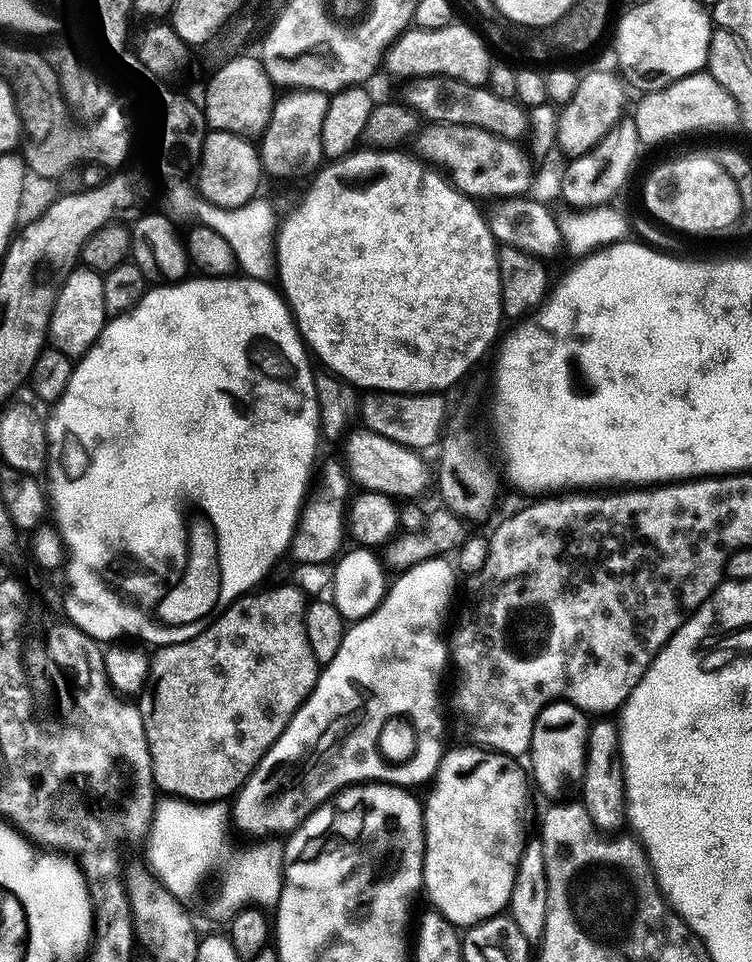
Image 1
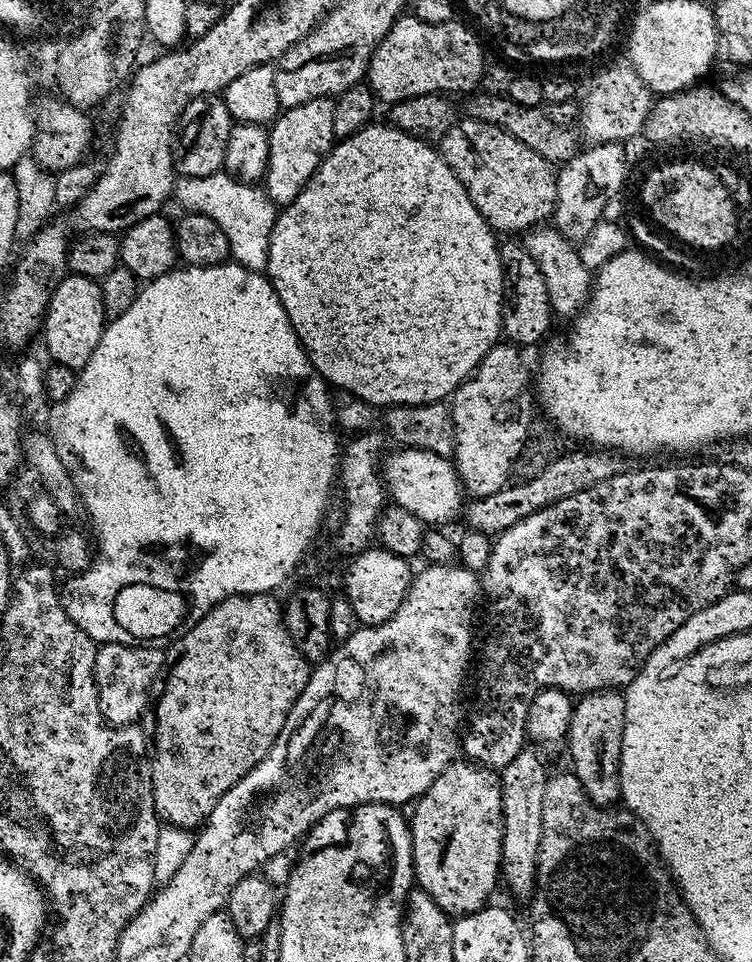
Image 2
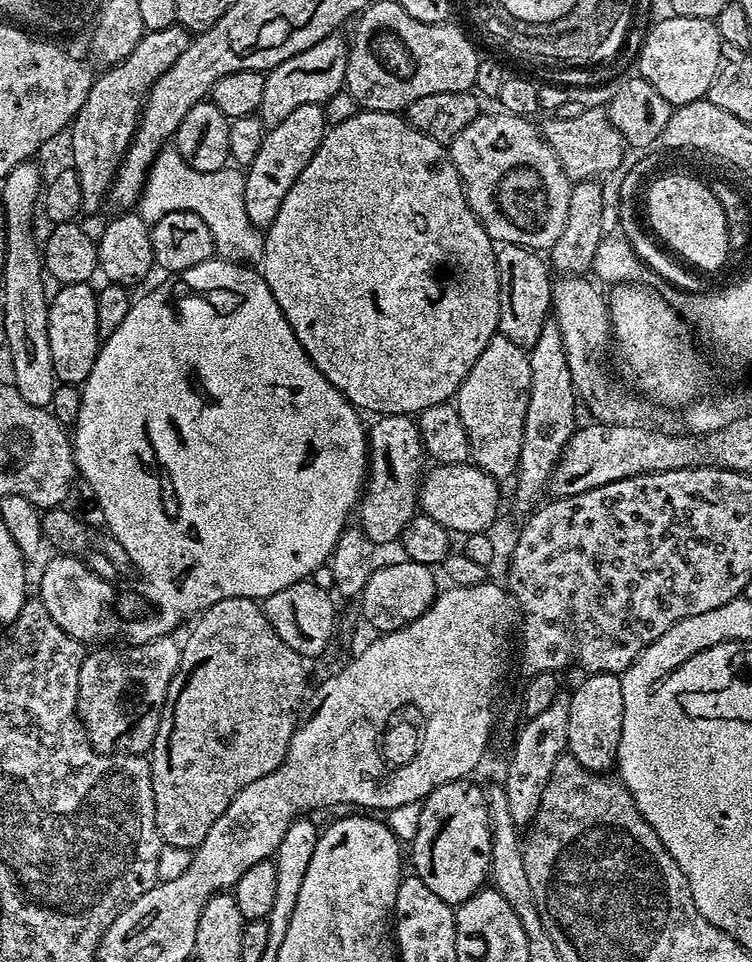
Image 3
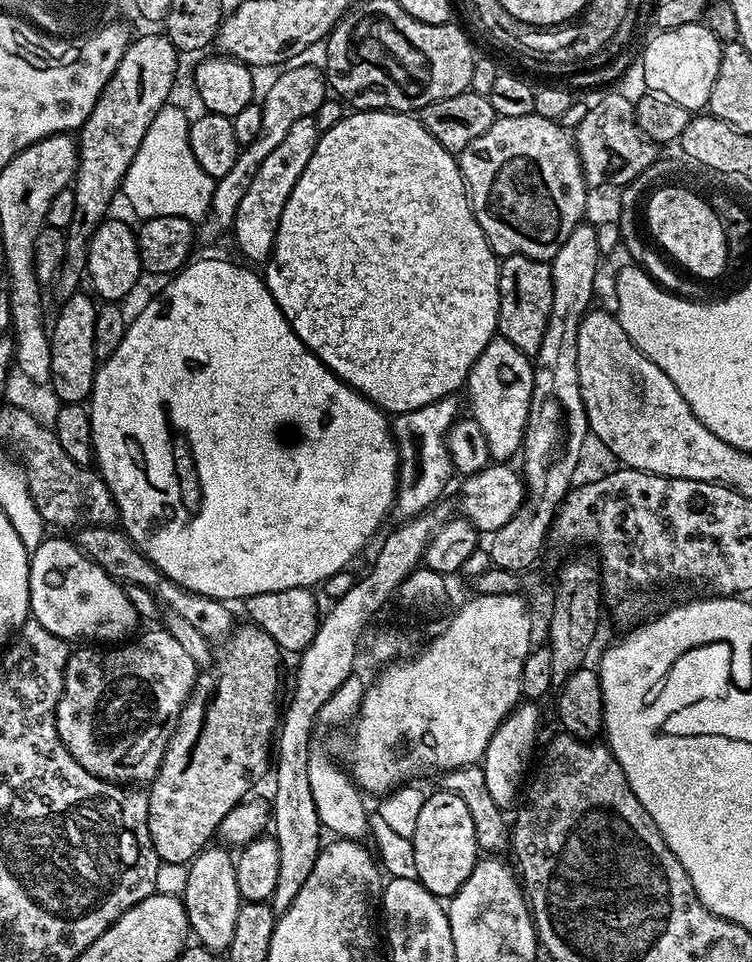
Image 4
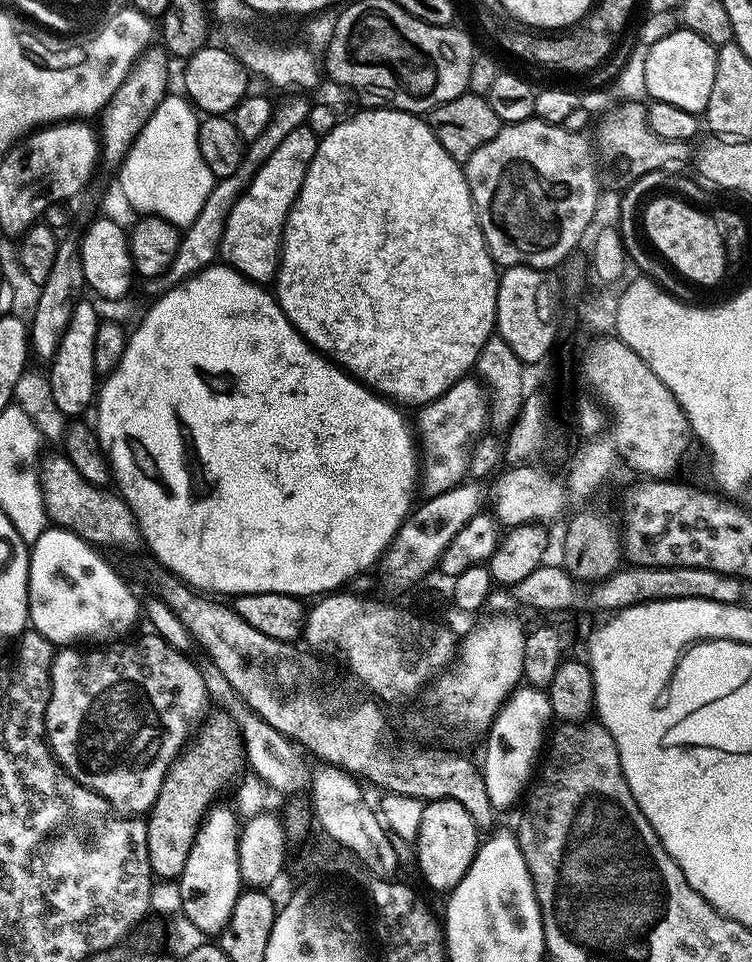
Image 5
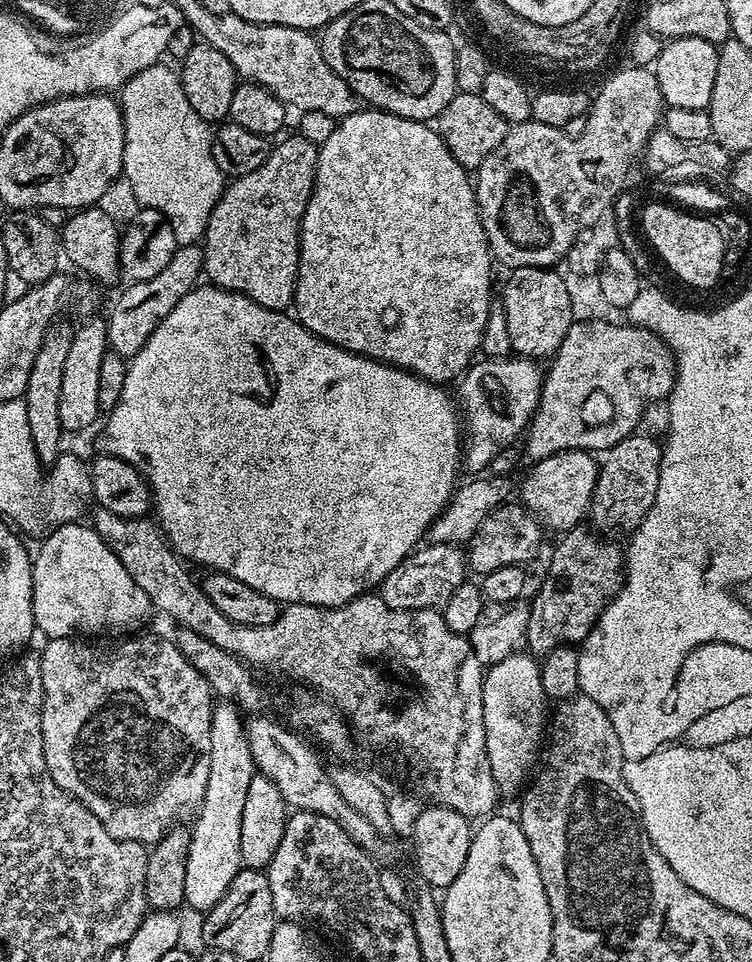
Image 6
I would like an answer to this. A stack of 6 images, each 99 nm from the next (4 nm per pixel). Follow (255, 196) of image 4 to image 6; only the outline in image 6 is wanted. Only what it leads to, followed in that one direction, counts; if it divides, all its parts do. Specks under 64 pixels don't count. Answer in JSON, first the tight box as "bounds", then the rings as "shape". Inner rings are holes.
{"bounds":[202,134,317,312],"shape":[[[298,134],[285,135],[284,141],[273,143],[272,152],[250,174],[237,176],[225,187],[220,201],[208,219],[208,225],[202,237],[204,249],[203,275],[209,276],[211,283],[218,288],[242,294],[258,306],[266,306],[275,312],[291,309],[296,294],[298,278],[298,258],[300,257],[300,223],[312,193],[312,184],[316,180],[317,145],[306,142]]]}

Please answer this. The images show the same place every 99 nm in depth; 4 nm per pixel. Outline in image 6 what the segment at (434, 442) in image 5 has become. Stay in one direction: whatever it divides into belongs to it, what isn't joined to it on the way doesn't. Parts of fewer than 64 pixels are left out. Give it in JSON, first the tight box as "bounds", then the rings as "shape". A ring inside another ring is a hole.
{"bounds":[458,358,544,473],"shape":[[[480,358],[459,377],[458,408],[466,421],[466,468],[472,471],[469,473],[483,473],[496,455],[511,449],[511,444],[525,435],[540,401],[540,387],[544,385],[544,372],[536,364],[539,363],[532,358]]]}

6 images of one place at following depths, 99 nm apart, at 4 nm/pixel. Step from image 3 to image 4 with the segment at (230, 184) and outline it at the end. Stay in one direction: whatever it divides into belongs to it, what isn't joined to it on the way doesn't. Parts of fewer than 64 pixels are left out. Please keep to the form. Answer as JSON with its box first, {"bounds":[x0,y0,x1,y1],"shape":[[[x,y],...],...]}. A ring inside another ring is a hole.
{"bounds":[122,106,216,222],"shape":[[[166,106],[150,122],[150,130],[146,130],[146,138],[142,138],[142,146],[138,146],[138,154],[134,154],[134,162],[130,162],[130,170],[124,175],[122,196],[140,215],[141,221],[155,216],[181,216],[193,222],[200,222],[209,215],[212,207],[212,195],[216,189],[216,180],[202,166],[198,166],[198,158],[194,158],[194,150],[190,150],[190,134],[188,126],[190,116],[180,108]]]}

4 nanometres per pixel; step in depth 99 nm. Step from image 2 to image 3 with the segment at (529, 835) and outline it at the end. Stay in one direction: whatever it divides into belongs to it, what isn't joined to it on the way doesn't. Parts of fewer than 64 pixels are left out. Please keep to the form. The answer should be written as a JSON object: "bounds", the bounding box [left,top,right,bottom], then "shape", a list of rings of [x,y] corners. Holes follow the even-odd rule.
{"bounds":[502,698,568,826],"shape":[[[557,698],[546,706],[538,714],[528,716],[525,724],[521,726],[520,733],[516,736],[516,745],[512,748],[512,757],[508,760],[508,769],[504,772],[502,783],[506,794],[506,803],[510,806],[510,818],[517,826],[531,825],[534,814],[538,810],[538,802],[541,801],[542,790],[550,776],[550,770],[554,768],[554,762],[558,762],[560,755],[568,746],[568,702],[567,699]]]}

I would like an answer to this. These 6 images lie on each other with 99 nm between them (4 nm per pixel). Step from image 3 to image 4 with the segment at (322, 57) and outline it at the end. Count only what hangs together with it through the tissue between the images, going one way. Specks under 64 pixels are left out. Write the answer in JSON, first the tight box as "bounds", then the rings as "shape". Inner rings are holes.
{"bounds":[198,64,330,240],"shape":[[[300,64],[288,66],[283,69],[284,72],[268,89],[264,92],[264,100],[260,104],[262,110],[262,130],[254,142],[241,147],[238,158],[234,166],[225,176],[216,180],[216,189],[212,195],[212,207],[210,215],[199,225],[198,236],[203,240],[216,240],[223,232],[227,233],[232,227],[232,219],[236,217],[238,202],[242,202],[242,197],[246,195],[246,190],[250,190],[250,182],[254,182],[254,174],[258,174],[258,166],[266,162],[266,158],[276,147],[278,142],[282,142],[282,137],[290,131],[290,126],[298,122],[298,118],[315,116],[318,106],[329,95],[330,89],[326,83],[326,76],[323,71],[320,72],[312,64]]]}

